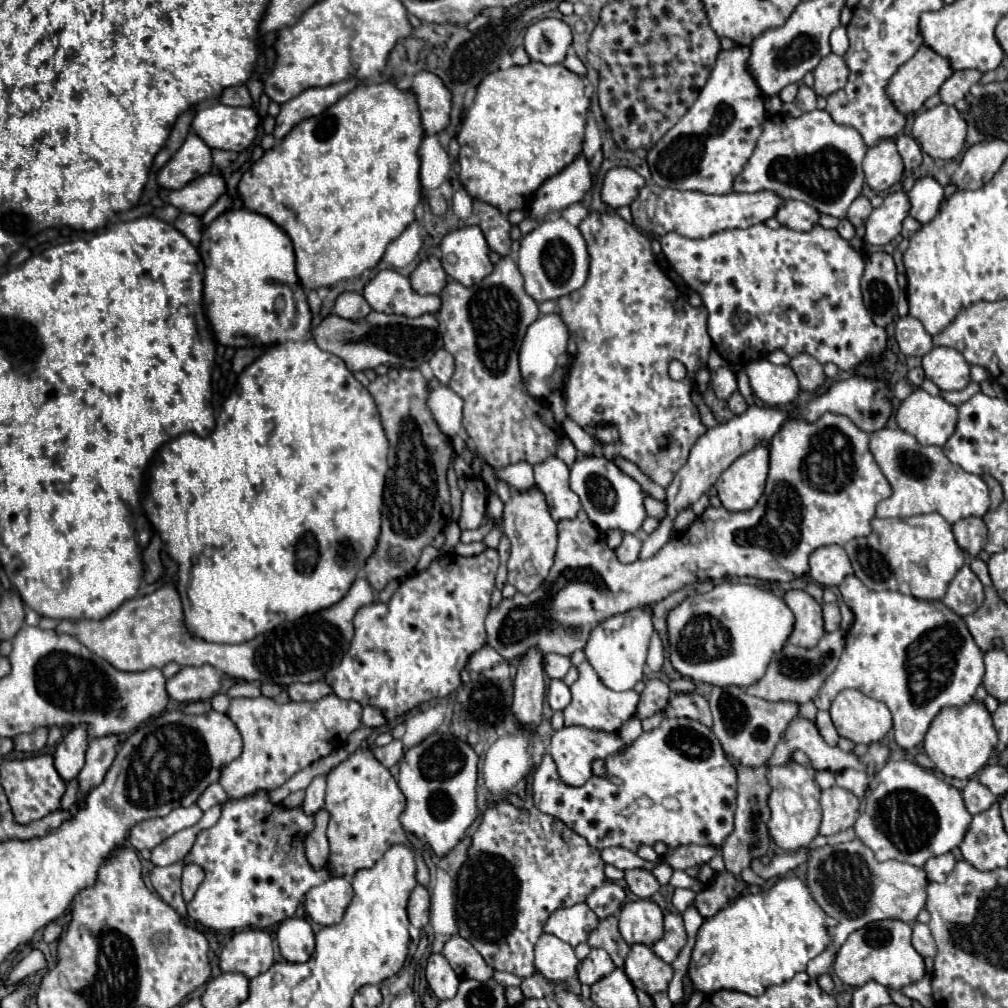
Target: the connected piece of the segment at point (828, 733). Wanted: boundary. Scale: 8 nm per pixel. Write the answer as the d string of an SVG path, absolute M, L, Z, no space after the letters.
M819 710L819 712L817 712L817 720L815 720L815 724L817 724L817 728L819 728L823 740L827 740L827 744L831 746L837 746L839 742L839 734L837 734L833 722L831 722L829 712Z

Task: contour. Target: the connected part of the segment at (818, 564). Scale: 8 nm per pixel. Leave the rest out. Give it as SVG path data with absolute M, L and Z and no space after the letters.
M821 546L809 556L809 576L821 586L839 586L845 576L853 574L851 562L841 546Z

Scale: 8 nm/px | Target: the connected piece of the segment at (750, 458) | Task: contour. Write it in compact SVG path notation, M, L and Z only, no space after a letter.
M759 444L759 448L753 448L747 456L739 456L739 460L735 460L735 464L731 464L715 484L723 508L729 512L751 510L763 494L767 470L767 444Z

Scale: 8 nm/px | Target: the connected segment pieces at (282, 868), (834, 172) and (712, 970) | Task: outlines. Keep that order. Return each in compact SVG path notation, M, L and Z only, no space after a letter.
M257 790L251 796L239 800L227 800L221 810L221 818L215 826L201 830L191 852L183 858L183 864L197 864L203 868L205 878L199 884L193 900L187 904L189 918L201 922L211 930L245 930L245 928L271 928L283 920L295 916L299 904L305 902L305 894L331 878L329 866L313 868L305 856L305 838L315 828L315 818L305 814L303 806L285 808L273 804L267 790Z
M825 110L805 112L799 118L789 114L773 114L763 122L763 134L757 140L757 146L743 166L741 174L733 182L733 192L761 192L773 190L779 196L787 196L787 200L803 200L813 208L819 208L821 214L829 214L835 218L845 218L849 204L861 194L863 188L863 170L861 162L867 152L867 146L861 134L851 126L841 126L831 120Z
M799 876L781 878L763 892L741 896L733 906L721 908L699 928L689 964L693 988L703 994L731 988L759 996L767 986L783 984L797 972L803 972L807 962L833 942L829 926L835 924L813 900L809 886Z

